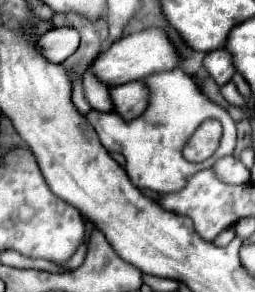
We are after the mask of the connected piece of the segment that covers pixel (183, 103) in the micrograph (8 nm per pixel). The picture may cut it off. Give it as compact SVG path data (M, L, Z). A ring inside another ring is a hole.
M181 69L153 73L151 77L143 79L149 87L149 105L143 115L130 122L120 120L114 112L99 112L91 110L86 116L87 120L97 131L99 141L107 151L121 153L127 159L127 175L135 187L145 187L155 193L173 193L183 189L187 179L201 171L209 169L217 159L233 155L235 143L237 143L237 129L231 119L231 115L219 107L217 103L209 101L205 93L197 87L193 77L183 73ZM209 117L219 119L222 125L221 143L217 151L205 159L203 163L189 163L183 159L181 149L185 141L193 135L193 131Z

